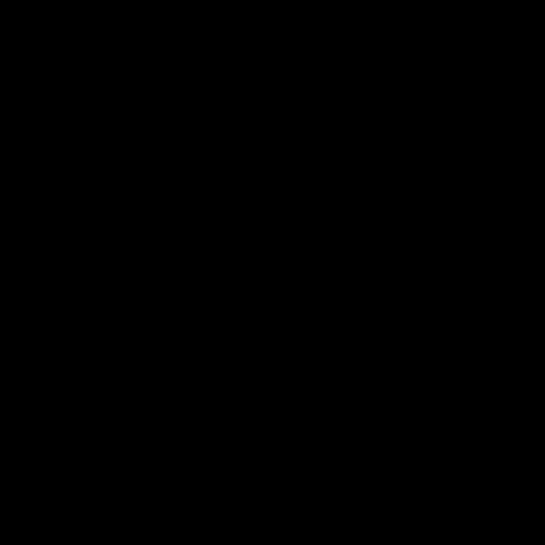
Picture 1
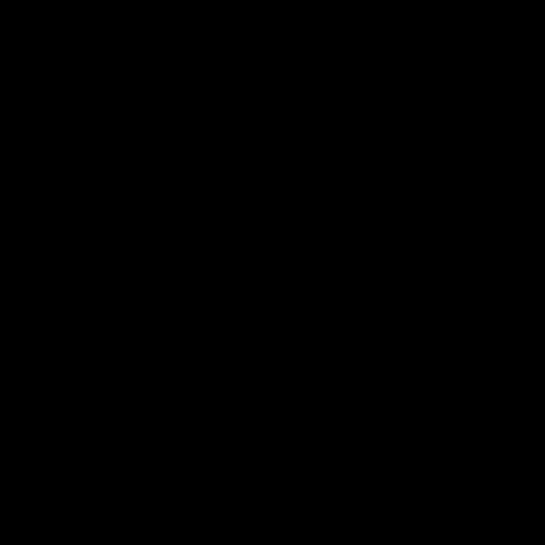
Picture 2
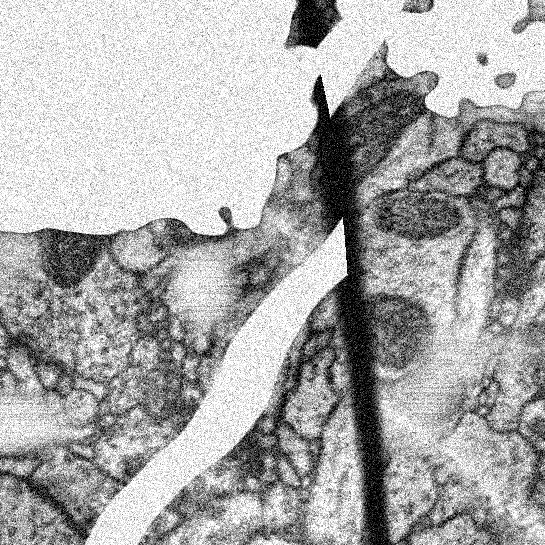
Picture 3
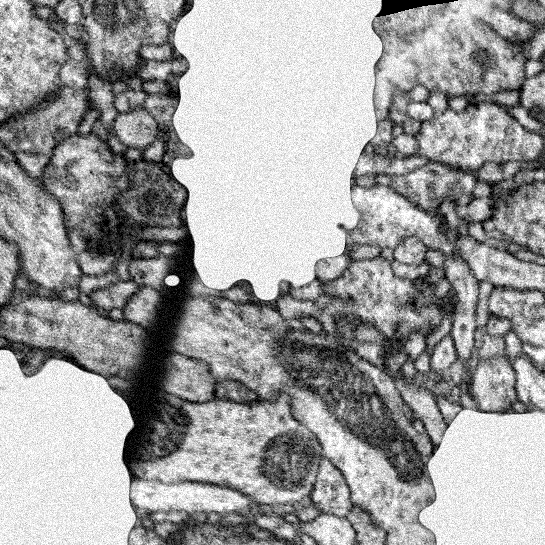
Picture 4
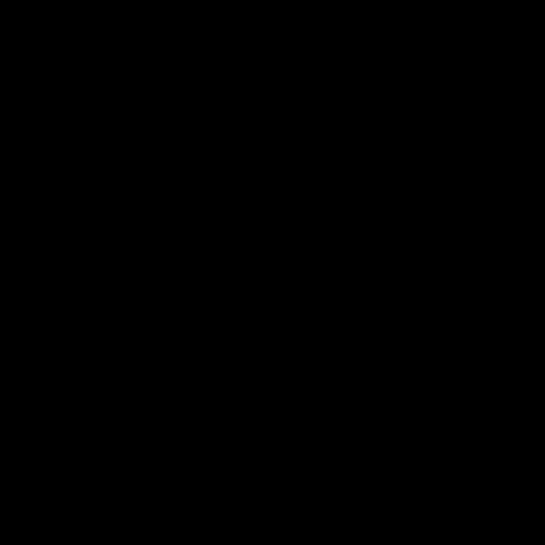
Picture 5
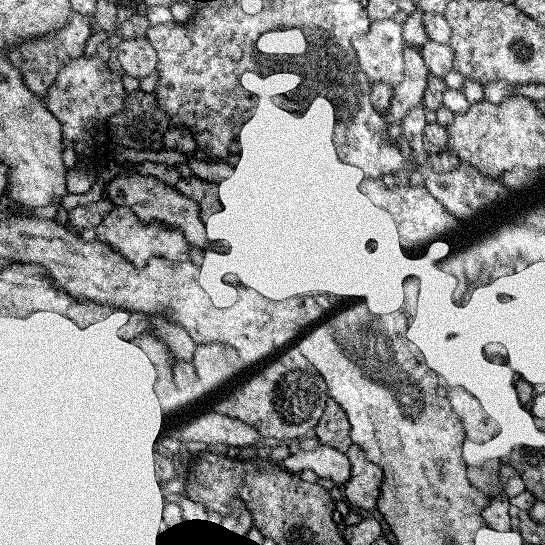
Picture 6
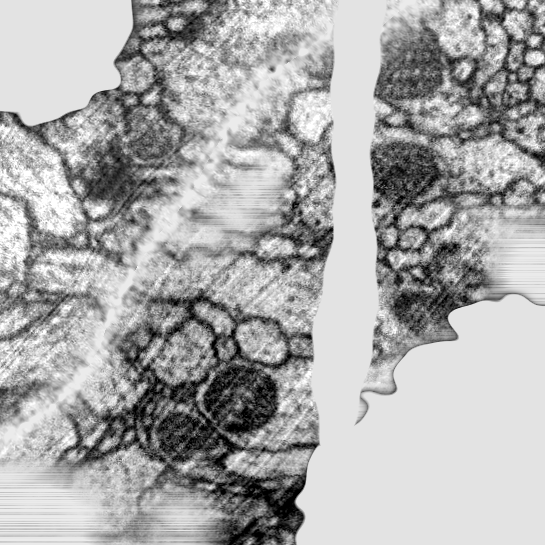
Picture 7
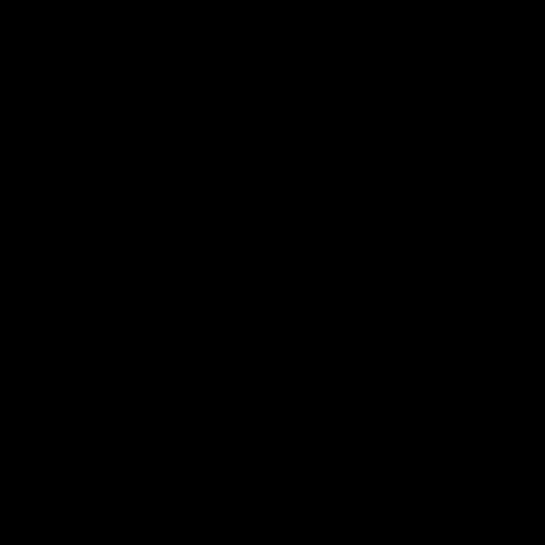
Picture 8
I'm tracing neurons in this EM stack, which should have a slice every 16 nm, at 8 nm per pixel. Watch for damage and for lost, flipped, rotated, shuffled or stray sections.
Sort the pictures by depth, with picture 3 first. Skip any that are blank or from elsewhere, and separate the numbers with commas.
3, 4, 7, 6

